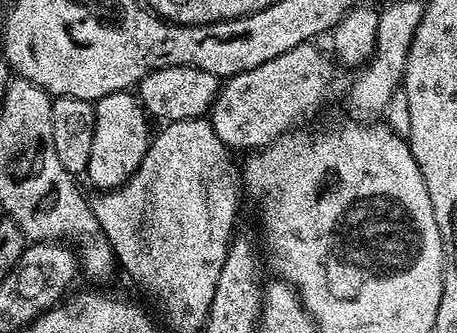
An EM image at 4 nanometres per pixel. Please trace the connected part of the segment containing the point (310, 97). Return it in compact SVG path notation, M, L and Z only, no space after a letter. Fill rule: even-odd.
M317 44L296 46L267 64L259 64L259 68L224 79L207 119L231 151L256 152L304 123L301 121L324 100L332 82L333 66Z

